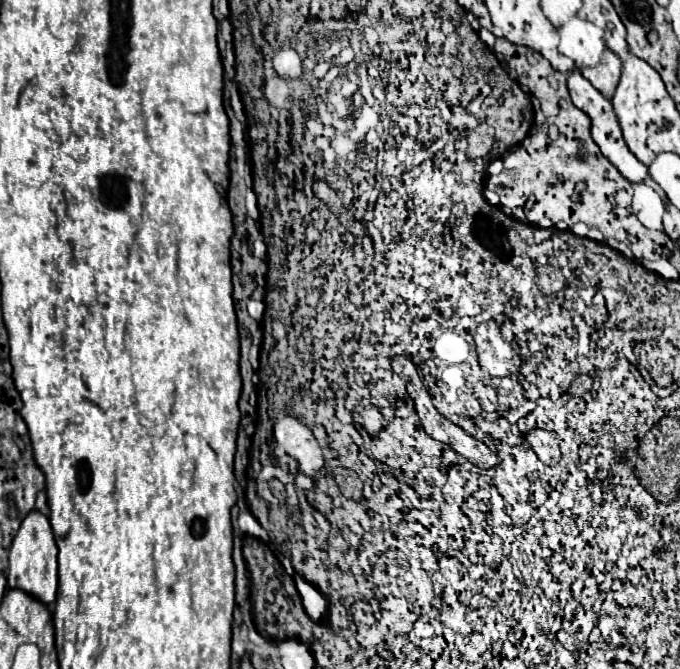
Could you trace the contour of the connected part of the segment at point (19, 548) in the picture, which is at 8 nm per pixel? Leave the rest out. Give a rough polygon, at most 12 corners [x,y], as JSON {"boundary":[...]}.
{"boundary":[[31,510],[13,538],[9,588],[45,604],[57,594],[57,544]]}

